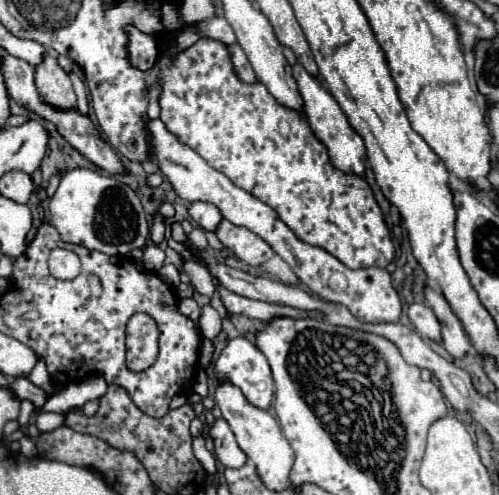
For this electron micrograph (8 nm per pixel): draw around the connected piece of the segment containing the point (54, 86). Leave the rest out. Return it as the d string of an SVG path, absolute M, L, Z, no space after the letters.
M48 52L44 62L34 72L36 88L40 98L58 110L72 110L76 108L76 94L68 74L58 66L56 54Z

